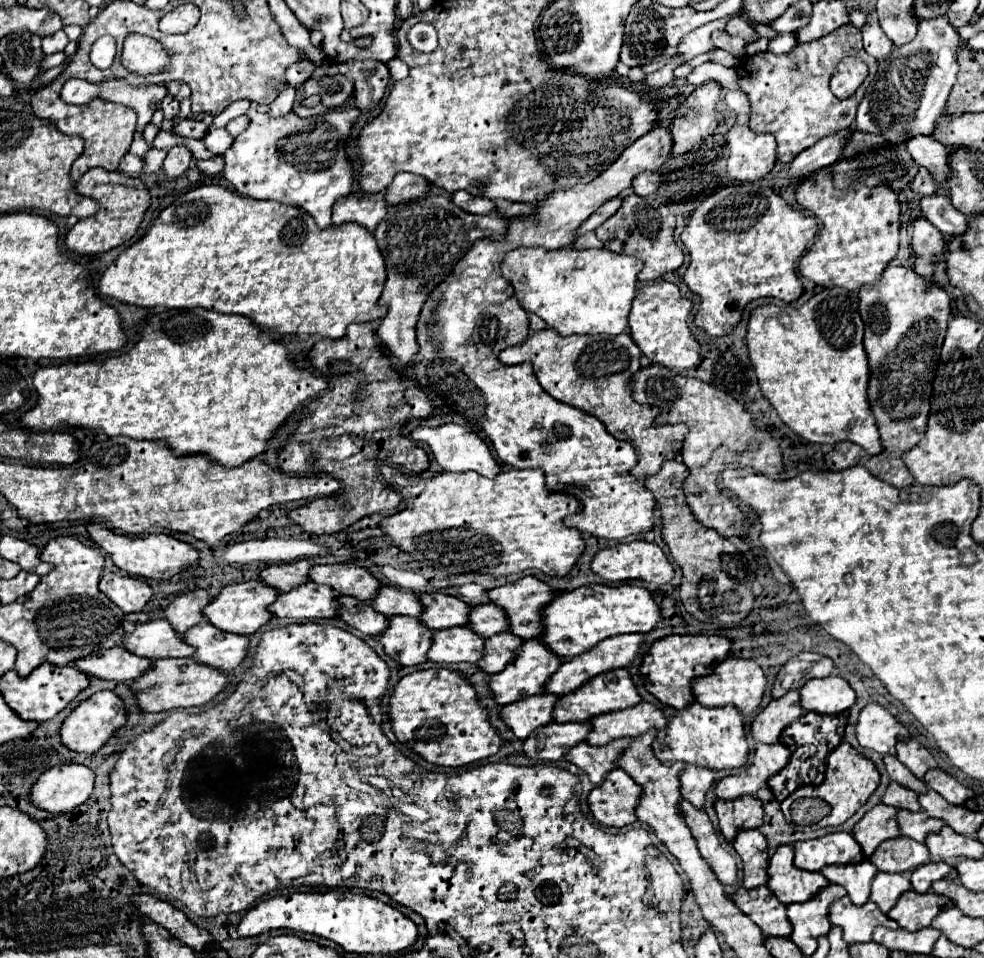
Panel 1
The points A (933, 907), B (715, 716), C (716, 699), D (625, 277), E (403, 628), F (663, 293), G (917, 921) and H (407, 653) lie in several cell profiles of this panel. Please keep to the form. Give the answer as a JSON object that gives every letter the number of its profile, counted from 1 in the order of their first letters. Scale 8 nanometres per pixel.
{"A":1,"B":2,"C":3,"D":4,"E":5,"F":6,"G":1,"H":5}

